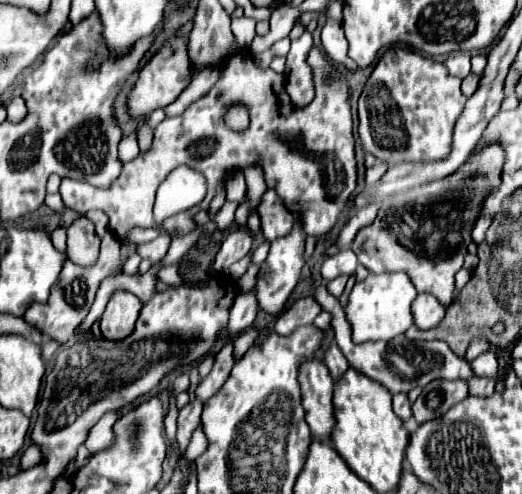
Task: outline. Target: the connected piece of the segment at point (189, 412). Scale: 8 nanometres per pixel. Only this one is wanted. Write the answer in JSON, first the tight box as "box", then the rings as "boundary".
{"box":[178,400,202,452],"boundary":[[[194,400],[190,404],[186,404],[180,412],[178,412],[178,448],[180,452],[184,452],[190,444],[190,438],[194,434],[194,430],[200,426],[200,412],[202,412],[202,402]]]}

